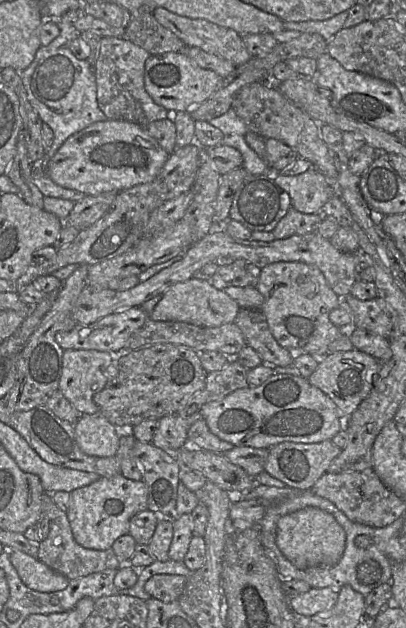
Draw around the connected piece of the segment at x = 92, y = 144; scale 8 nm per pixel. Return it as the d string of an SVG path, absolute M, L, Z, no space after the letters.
M107 119L95 122L69 136L57 152L46 161L45 173L56 184L100 195L120 192L152 181L161 171L170 154L152 137L146 126L130 121Z

